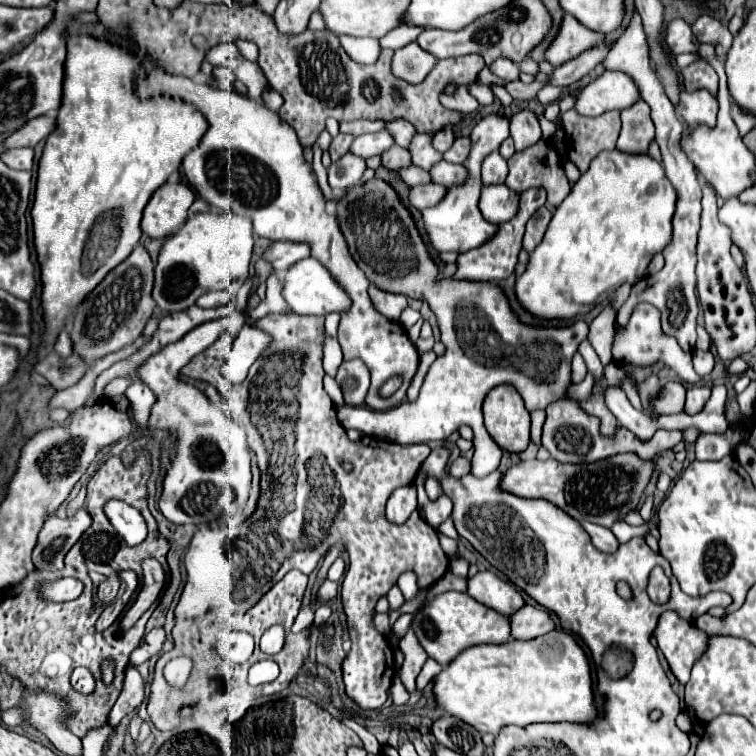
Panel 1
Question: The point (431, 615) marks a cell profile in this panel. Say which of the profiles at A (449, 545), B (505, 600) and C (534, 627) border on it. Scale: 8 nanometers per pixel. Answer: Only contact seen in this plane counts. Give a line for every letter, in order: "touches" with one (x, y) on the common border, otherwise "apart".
A: apart
B: touches (486, 605)
C: touches (510, 628)

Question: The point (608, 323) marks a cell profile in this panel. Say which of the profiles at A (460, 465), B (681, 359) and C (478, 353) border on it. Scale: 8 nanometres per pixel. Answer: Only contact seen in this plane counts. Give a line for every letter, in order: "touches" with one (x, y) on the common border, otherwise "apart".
A: apart
B: touches (611, 344)
C: touches (587, 332)

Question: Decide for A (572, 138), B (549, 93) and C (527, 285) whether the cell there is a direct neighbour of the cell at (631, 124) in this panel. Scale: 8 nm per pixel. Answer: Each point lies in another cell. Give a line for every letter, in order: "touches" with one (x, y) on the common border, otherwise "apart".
A: touches (620, 128)
B: apart
C: touches (630, 152)

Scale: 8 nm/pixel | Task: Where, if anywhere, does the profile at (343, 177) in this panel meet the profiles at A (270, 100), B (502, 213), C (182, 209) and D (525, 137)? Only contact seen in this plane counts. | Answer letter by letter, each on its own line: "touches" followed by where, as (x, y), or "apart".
A: apart
B: apart
C: apart
D: apart

